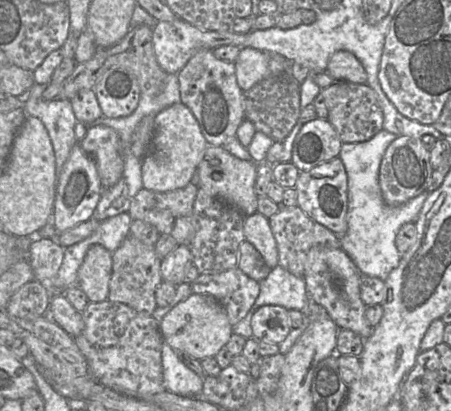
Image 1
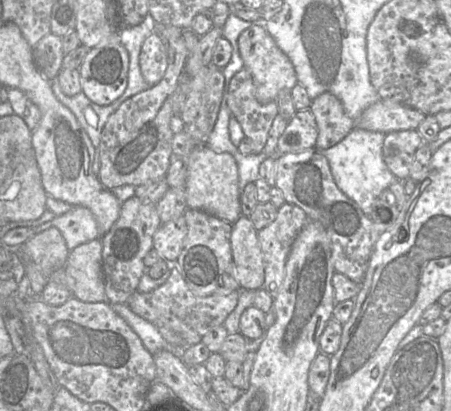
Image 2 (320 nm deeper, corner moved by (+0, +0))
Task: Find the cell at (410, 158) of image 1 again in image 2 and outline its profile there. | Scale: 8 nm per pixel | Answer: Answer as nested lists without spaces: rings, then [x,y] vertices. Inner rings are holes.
[[[415,130],[389,132],[383,143],[383,160],[390,172],[399,180],[409,179],[417,149],[424,143]]]

